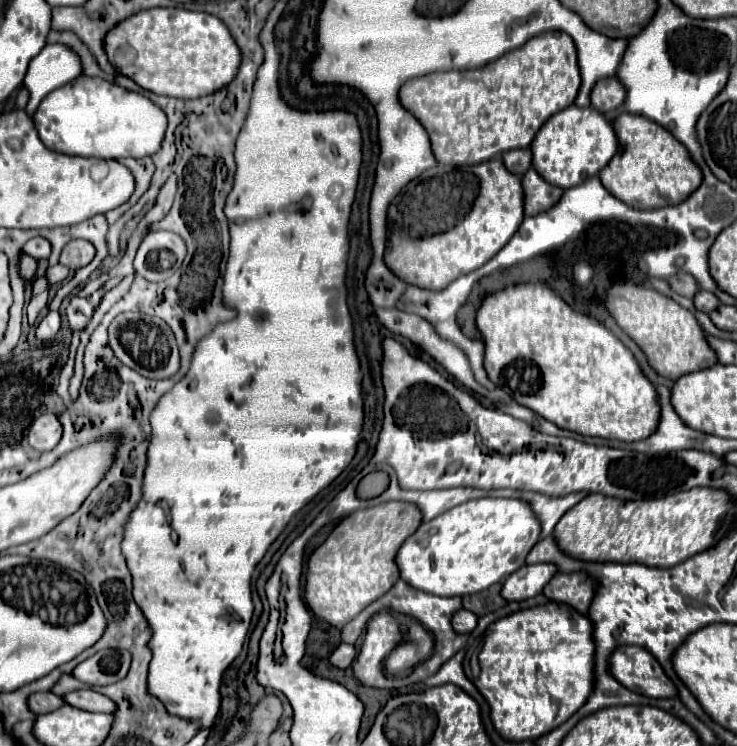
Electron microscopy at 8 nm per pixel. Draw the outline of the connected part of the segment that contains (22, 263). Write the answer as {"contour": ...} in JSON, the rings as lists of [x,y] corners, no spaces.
{"contour":[[[24,252],[18,254],[18,274],[24,284],[34,284],[36,280],[36,270],[38,270],[38,260],[26,256]]]}

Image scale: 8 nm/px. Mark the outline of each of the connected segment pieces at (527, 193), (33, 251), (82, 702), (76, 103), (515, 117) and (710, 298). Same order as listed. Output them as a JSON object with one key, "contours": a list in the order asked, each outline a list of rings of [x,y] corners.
{"contours":[[[[530,168],[522,176],[522,186],[524,186],[524,212],[526,216],[536,216],[540,212],[550,210],[554,204],[558,204],[558,198],[562,198],[562,188],[548,184],[540,174]]],[[[36,236],[36,238],[28,240],[28,242],[22,246],[22,250],[24,250],[26,254],[30,254],[30,256],[42,260],[42,258],[48,258],[48,256],[50,256],[50,252],[52,252],[52,244],[50,244],[46,238]]],[[[76,690],[76,692],[68,692],[64,696],[64,700],[70,706],[88,710],[88,712],[116,712],[118,706],[104,694],[96,692],[96,690]]],[[[78,76],[70,84],[50,92],[38,106],[34,126],[46,148],[60,154],[92,158],[144,158],[162,148],[168,128],[166,114],[150,98],[116,86],[104,78]]],[[[544,32],[540,36],[536,36],[534,40],[528,40],[528,44],[524,44],[522,48],[518,50],[512,50],[508,54],[504,54],[500,60],[494,60],[490,64],[486,64],[484,68],[478,68],[478,70],[462,70],[462,82],[458,82],[458,72],[456,70],[450,70],[450,72],[432,72],[432,74],[424,74],[424,76],[418,76],[418,78],[412,78],[408,80],[402,88],[400,88],[400,102],[406,110],[410,110],[420,122],[422,126],[428,130],[430,134],[430,142],[432,142],[432,150],[434,150],[434,156],[440,164],[450,164],[450,166],[472,166],[472,164],[480,164],[480,162],[486,162],[490,158],[494,158],[494,154],[504,154],[508,152],[510,148],[530,148],[536,132],[542,128],[542,124],[556,112],[568,108],[574,104],[578,92],[580,92],[580,84],[582,84],[582,78],[580,78],[580,66],[578,66],[578,54],[576,54],[576,44],[574,40],[566,34],[566,32]]],[[[698,292],[694,296],[694,304],[702,312],[714,312],[714,308],[720,304],[720,300],[714,294],[710,294],[710,292]]]]}

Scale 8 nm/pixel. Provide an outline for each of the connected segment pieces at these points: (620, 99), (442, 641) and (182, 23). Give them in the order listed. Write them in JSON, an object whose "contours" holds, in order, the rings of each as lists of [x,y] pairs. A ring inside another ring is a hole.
{"contours":[[[[606,78],[594,86],[594,92],[590,98],[592,98],[594,108],[598,108],[600,112],[610,112],[624,104],[626,88],[622,86],[618,78]]],[[[398,580],[384,596],[380,596],[380,598],[374,600],[370,606],[366,606],[354,620],[350,620],[350,622],[342,628],[342,642],[354,644],[354,642],[360,638],[360,634],[364,632],[368,620],[370,620],[376,612],[396,610],[396,612],[400,612],[400,614],[404,614],[404,616],[410,616],[410,618],[418,620],[428,632],[434,634],[436,648],[434,648],[434,654],[430,656],[430,660],[428,660],[426,664],[418,664],[418,668],[414,668],[414,672],[412,672],[408,678],[402,678],[402,684],[408,686],[408,684],[414,684],[414,682],[424,682],[428,676],[432,676],[434,672],[438,672],[438,668],[440,668],[446,660],[450,660],[450,656],[454,656],[454,652],[462,650],[462,648],[468,644],[468,634],[458,634],[458,632],[454,632],[454,628],[452,628],[452,624],[450,624],[452,614],[454,614],[456,610],[460,610],[460,608],[462,608],[462,598],[460,598],[460,596],[458,596],[458,598],[450,598],[450,600],[446,600],[446,598],[442,598],[442,596],[430,596],[430,594],[426,594],[426,592],[422,592],[422,590],[406,584],[404,580]]],[[[152,8],[130,16],[108,32],[106,54],[120,74],[134,78],[142,88],[182,100],[226,88],[242,64],[238,44],[220,18],[184,8]]]]}

